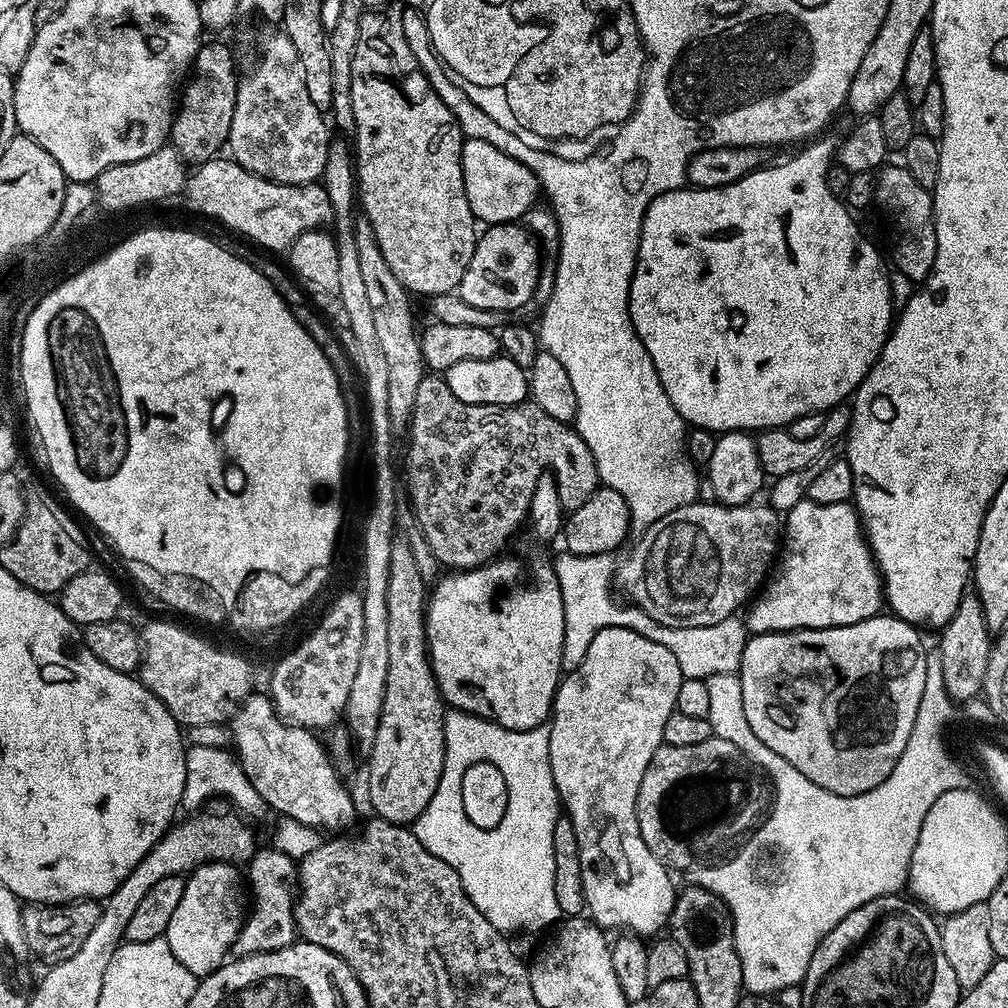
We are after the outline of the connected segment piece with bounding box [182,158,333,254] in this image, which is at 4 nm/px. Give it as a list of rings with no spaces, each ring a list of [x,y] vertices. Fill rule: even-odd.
[[[231,158],[208,160],[193,172],[196,173],[187,177],[182,193],[189,206],[204,216],[213,216],[216,219],[213,221],[269,253],[283,253],[299,236],[333,219],[330,198],[323,183],[276,184],[255,176]]]

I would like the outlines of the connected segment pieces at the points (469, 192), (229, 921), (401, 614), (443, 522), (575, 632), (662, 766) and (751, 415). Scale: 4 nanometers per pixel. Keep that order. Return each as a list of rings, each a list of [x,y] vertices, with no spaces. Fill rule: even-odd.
[[[465,139],[462,146],[462,182],[470,210],[481,225],[510,224],[519,221],[537,203],[542,189],[532,170],[522,161],[498,150],[485,140]]]
[[[209,862],[193,868],[184,882],[182,902],[170,914],[170,926],[163,934],[174,958],[198,978],[215,972],[232,952],[232,944],[246,919],[246,892],[237,865]]]
[[[398,538],[390,550],[390,586],[386,590],[386,610],[389,611],[388,641],[390,671],[386,674],[386,694],[382,702],[382,718],[378,722],[378,734],[374,736],[374,746],[367,753],[368,760],[368,800],[377,817],[391,824],[411,826],[430,806],[434,790],[444,769],[444,713],[446,705],[440,698],[440,688],[432,673],[432,661],[428,659],[428,631],[426,630],[426,605],[429,593],[414,562],[414,550],[407,539]]]
[[[425,374],[422,382],[418,382],[418,394],[414,396],[412,420],[408,423],[406,435],[408,435],[408,496],[412,499],[413,510],[416,511],[415,527],[426,538],[437,565],[444,567],[445,564],[445,569],[448,570],[480,568],[483,564],[497,559],[505,551],[503,548],[507,546],[510,538],[527,521],[530,502],[533,500],[534,490],[537,488],[538,478],[548,470],[546,467],[548,458],[552,458],[556,454],[564,454],[574,442],[576,442],[576,450],[578,450],[578,437],[580,437],[580,433],[572,424],[563,424],[550,418],[550,414],[546,414],[546,410],[542,410],[531,402],[511,404],[510,406],[474,406],[461,402],[450,391],[450,386],[440,374]]]
[[[611,555],[572,556],[572,564],[555,565],[558,586],[562,590],[562,606],[566,618],[564,631],[564,649],[562,650],[561,669],[570,673],[576,669],[578,662],[586,658],[594,634],[603,628],[629,628],[658,646],[666,646],[674,658],[678,658],[678,670],[682,670],[685,680],[705,680],[710,674],[739,673],[742,662],[742,650],[749,638],[749,631],[743,619],[731,616],[722,622],[714,622],[709,628],[671,628],[662,626],[643,612],[627,602],[612,597],[614,593],[614,573],[617,561]]]
[[[714,735],[694,746],[664,744],[654,754],[650,766],[646,766],[646,774],[642,774],[642,786],[638,786],[636,813],[642,842],[646,842],[646,846],[650,846],[652,853],[665,865],[672,866],[676,852],[704,852],[707,848],[718,847],[723,840],[739,832],[747,833],[757,823],[756,815],[760,811],[763,813],[766,808],[765,781],[762,776],[760,781],[759,775],[761,773],[757,766],[738,750],[738,746],[734,746],[734,742],[726,742]]]
[[[824,138],[805,143],[805,148],[793,160],[772,164],[769,168],[761,166],[721,188],[685,186],[674,192],[663,192],[650,201],[644,211],[640,245],[636,251],[636,269],[630,282],[628,313],[642,346],[646,346],[654,362],[654,370],[658,370],[666,398],[670,398],[685,425],[693,429],[706,428],[713,434],[723,434],[748,432],[752,428],[784,428],[802,414],[827,413],[843,405],[855,393],[888,341],[894,323],[894,299],[888,285],[890,272],[885,257],[883,260],[879,250],[860,233],[855,220],[857,217],[843,199],[827,188],[829,165],[833,163],[838,144],[835,139],[820,139]]]

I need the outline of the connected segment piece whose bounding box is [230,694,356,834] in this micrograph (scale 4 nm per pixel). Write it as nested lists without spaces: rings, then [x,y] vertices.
[[[267,695],[249,696],[230,721],[234,755],[265,805],[280,816],[289,816],[328,834],[340,834],[351,829],[348,827],[356,816],[356,804],[336,773],[338,768],[329,749],[325,745],[323,748],[316,736],[315,731],[286,723]]]

